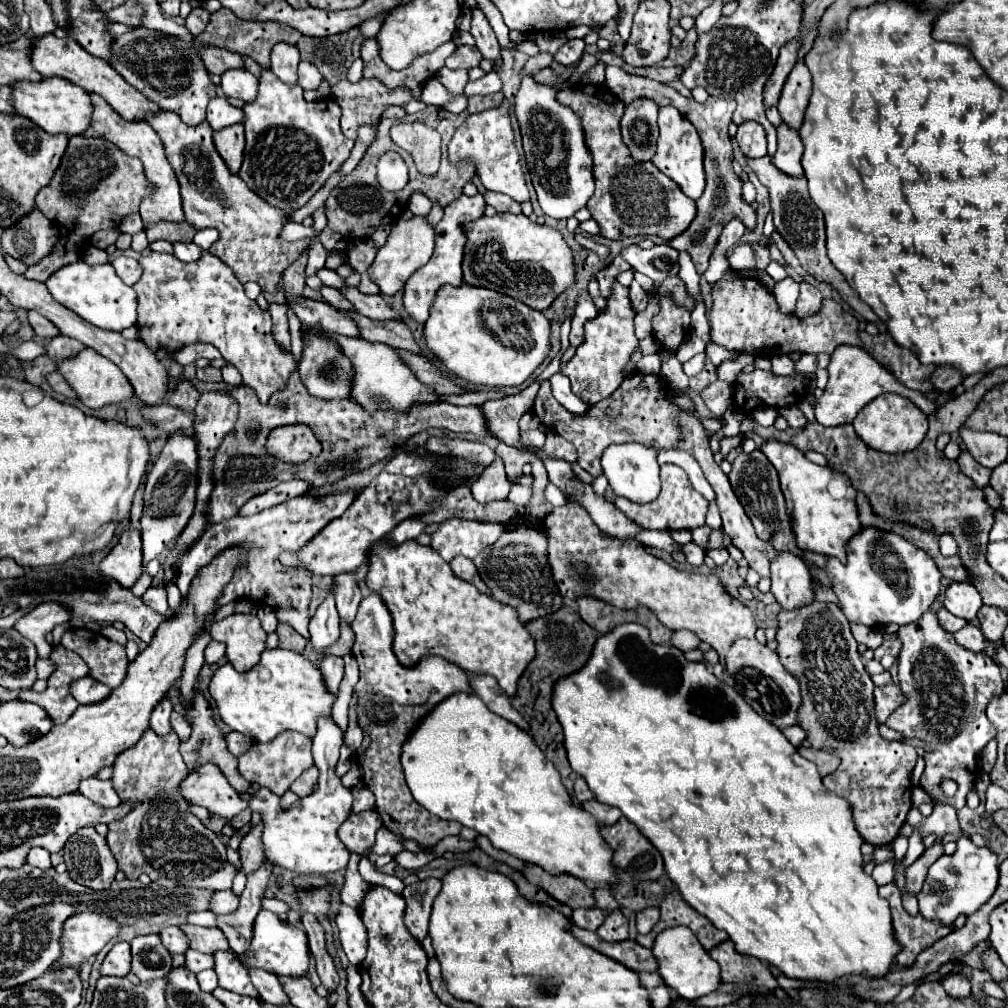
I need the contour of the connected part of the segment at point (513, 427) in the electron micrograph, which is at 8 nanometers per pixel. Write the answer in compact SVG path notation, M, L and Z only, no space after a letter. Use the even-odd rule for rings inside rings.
M534 380L528 388L520 390L518 394L506 396L502 400L488 400L482 404L488 428L492 430L492 434L498 436L500 442L520 448L520 444L518 444L518 420L528 408L532 408L538 386L540 386L540 382Z

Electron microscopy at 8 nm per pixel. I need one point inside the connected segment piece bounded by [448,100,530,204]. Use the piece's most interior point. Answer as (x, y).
(486, 138)

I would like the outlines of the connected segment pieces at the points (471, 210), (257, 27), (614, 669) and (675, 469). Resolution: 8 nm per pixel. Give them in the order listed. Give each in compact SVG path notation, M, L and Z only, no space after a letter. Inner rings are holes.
M478 192L476 196L466 196L460 194L460 198L456 198L456 202L448 204L444 210L444 218L436 224L436 248L434 254L430 258L428 264L424 264L422 268L418 268L410 280L404 286L404 308L408 312L408 316L416 322L416 324L424 324L428 320L428 306L436 294L436 290L444 284L452 284L452 286L460 286L462 284L462 254L464 254L464 230L462 226L470 220L476 220L484 214L484 196Z
M220 8L218 12L214 12L210 16L208 26L204 28L204 32L196 38L196 44L212 44L212 46L220 46L226 50L232 50L236 54L248 54L252 60L256 60L260 66L270 66L270 50L276 42L288 42L288 44L298 44L298 40L302 38L302 34L298 30L292 30L290 26L280 26L280 22L248 22L248 20L240 20L236 18L228 8Z
M624 622L596 640L586 666L582 666L576 674L568 674L568 678L560 678L560 682L556 682L556 690L552 690L552 708L564 730L564 748L570 768L586 780L596 800L620 808L622 814L654 844L654 848L658 848L666 864L666 874L674 882L682 898L696 912L710 918L714 926L726 930L740 954L766 960L788 978L800 980L832 982L844 974L884 976L888 972L890 964L894 962L894 954L900 948L892 930L890 906L884 898L878 896L878 886L872 876L866 876L862 872L860 844L864 840L854 828L850 804L844 798L832 796L824 788L816 766L810 760L802 758L776 726L760 718L746 704L746 700L728 684L718 680L704 662L688 662L682 650L652 642L648 628L644 628L642 624Z
M664 464L660 478L662 478L662 490L656 500L652 500L648 504L634 504L632 500L616 498L616 502L614 502L616 508L622 510L630 520L634 520L636 524L640 524L648 530L658 528L658 530L670 532L670 530L696 530L696 526L704 526L708 500L692 488L686 472L676 464Z

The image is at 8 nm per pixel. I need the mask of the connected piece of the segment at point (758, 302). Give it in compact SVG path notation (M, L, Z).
M732 268L728 270L728 274L724 274L722 282L710 286L710 298L712 298L712 306L708 316L712 324L710 330L712 342L732 352L772 358L772 356L792 354L792 352L830 354L840 344L860 346L858 320L832 298L824 298L822 308L812 316L800 318L796 314L786 314L780 310L774 294L758 278L740 276Z

